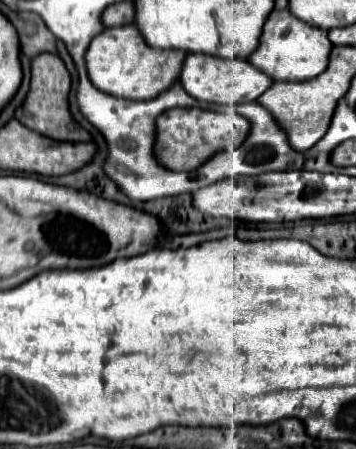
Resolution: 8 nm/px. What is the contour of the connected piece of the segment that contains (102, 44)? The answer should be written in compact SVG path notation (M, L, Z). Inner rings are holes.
M123 25L123 27L109 27L101 31L89 45L85 53L85 67L87 75L93 83L103 93L109 93L113 97L123 97L123 99L153 99L179 77L181 65L183 65L185 53L181 51L155 51L149 47L143 39L137 27Z

